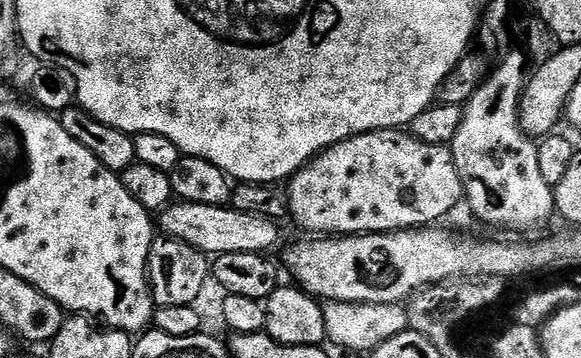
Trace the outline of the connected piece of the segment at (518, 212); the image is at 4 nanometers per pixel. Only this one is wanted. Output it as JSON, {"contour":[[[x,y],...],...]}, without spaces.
{"contour":[[[485,81],[464,106],[462,128],[458,128],[458,136],[454,136],[450,149],[464,185],[466,206],[472,209],[478,221],[488,226],[505,226],[508,230],[532,230],[548,217],[553,217],[556,208],[554,190],[542,180],[542,168],[538,168],[538,145],[525,134],[520,118],[512,118],[512,94],[500,90],[496,82]]]}

